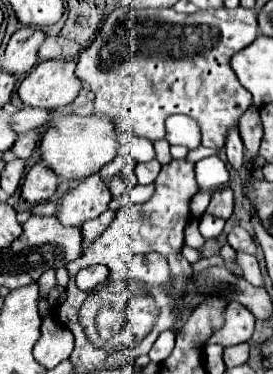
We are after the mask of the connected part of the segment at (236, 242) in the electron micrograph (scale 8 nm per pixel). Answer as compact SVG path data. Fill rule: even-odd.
M239 225L229 233L227 241L235 251L243 251L243 253L251 253L251 255L255 255L255 251L257 251L257 245L255 245L253 237Z

